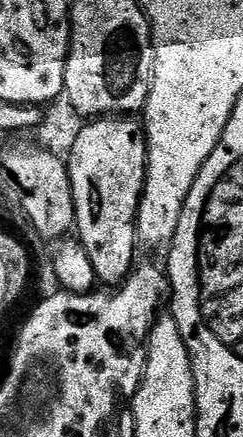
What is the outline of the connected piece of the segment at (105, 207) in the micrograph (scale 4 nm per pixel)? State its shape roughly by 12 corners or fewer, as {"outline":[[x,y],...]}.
{"outline":[[83,124],[76,240],[103,286],[135,268],[144,129]]}

